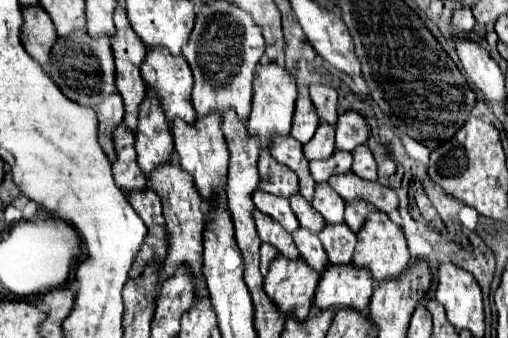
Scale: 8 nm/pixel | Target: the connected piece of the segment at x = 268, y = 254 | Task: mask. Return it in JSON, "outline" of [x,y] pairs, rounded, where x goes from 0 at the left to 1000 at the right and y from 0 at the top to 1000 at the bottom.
{"outline":[[[526,716],[514,722],[514,811],[522,817],[530,799],[530,775],[545,757],[545,740],[537,740],[537,728],[530,728]]]}

